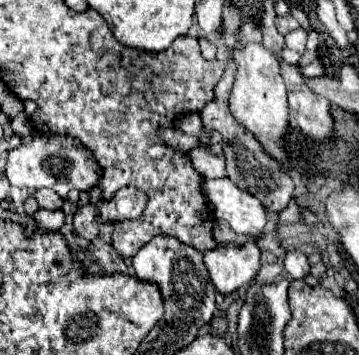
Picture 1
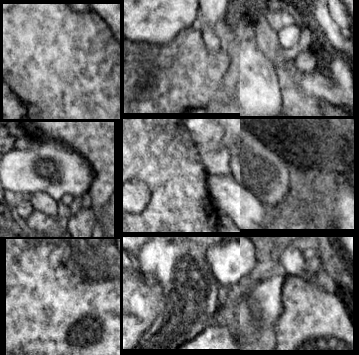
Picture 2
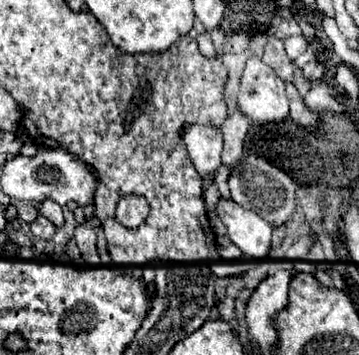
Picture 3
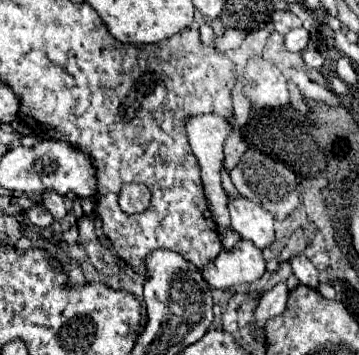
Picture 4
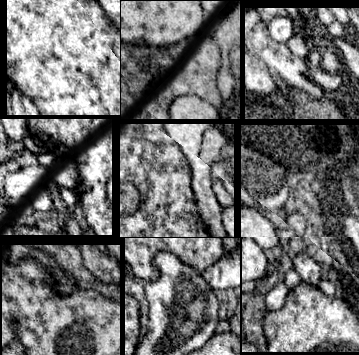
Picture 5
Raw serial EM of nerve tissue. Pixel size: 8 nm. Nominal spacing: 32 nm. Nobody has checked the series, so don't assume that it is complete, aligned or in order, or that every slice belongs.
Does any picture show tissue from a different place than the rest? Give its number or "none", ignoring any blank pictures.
none

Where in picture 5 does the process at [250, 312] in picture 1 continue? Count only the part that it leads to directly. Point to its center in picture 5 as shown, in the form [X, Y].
[275, 299]

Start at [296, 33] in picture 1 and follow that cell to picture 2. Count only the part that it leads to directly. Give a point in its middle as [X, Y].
[289, 36]

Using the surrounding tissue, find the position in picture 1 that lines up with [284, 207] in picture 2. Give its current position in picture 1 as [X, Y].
[289, 215]

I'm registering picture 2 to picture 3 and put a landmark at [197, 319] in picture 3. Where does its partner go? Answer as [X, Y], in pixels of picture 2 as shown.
[200, 323]

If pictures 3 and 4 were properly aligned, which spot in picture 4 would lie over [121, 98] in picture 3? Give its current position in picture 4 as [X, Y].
[121, 89]

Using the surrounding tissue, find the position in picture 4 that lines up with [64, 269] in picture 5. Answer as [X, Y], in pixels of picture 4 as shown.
[68, 264]

